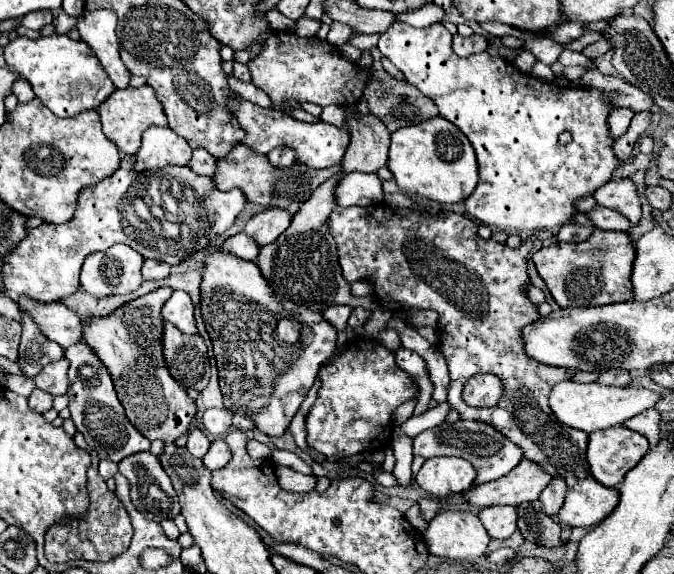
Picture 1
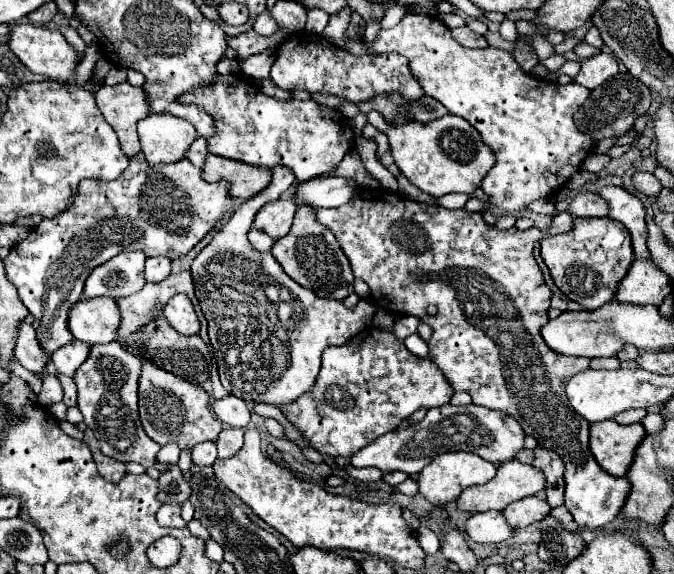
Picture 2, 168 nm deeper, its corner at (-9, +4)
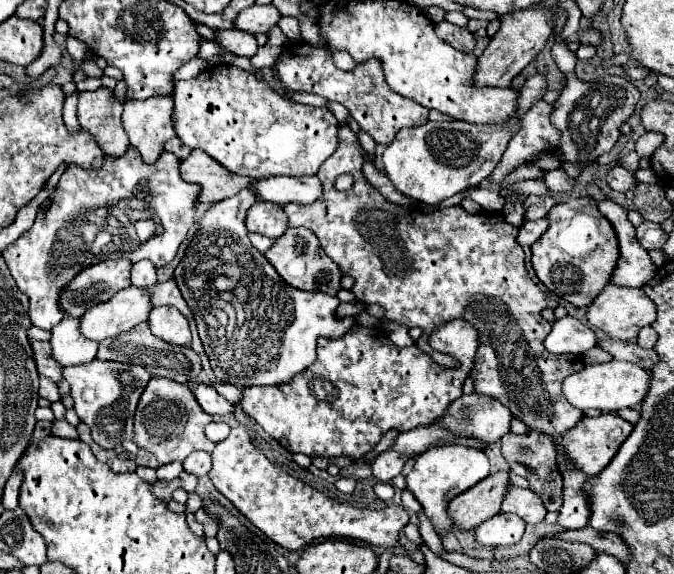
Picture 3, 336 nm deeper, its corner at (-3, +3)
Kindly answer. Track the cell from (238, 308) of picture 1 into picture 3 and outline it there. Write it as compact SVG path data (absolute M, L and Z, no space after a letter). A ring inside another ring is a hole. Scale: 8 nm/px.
M244 188L232 198L212 204L212 208L202 216L200 228L196 230L184 258L174 272L174 280L198 324L198 334L210 358L216 380L234 384L240 390L246 386L278 386L288 382L316 360L318 336L340 338L354 326L352 316L336 316L336 308L340 304L336 296L322 292L302 292L288 286L272 268L272 264L250 246L244 218L254 202L256 194L250 188Z

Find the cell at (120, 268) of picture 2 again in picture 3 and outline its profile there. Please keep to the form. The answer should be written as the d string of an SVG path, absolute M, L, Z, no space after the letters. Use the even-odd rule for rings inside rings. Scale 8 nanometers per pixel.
M106 260L78 272L60 294L60 310L70 316L82 316L90 306L106 302L118 290L130 286L130 262Z

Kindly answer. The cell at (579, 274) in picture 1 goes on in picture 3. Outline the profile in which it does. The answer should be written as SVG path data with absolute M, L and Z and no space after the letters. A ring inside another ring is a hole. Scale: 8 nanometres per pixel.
M570 198L548 212L550 226L538 242L532 244L532 268L538 280L562 300L586 308L608 284L618 262L618 240L612 224L598 212L592 198Z

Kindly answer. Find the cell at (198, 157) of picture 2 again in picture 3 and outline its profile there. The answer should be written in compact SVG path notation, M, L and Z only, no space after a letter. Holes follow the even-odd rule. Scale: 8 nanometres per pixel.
M170 138L170 142L166 142L164 150L166 150L166 152L172 152L172 154L174 154L176 158L180 158L180 160L188 158L188 154L190 154L190 148L186 148L180 138Z

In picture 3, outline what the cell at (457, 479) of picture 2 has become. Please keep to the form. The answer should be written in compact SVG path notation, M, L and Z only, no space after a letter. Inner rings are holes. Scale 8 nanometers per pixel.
M434 446L416 458L412 472L406 476L406 488L420 502L422 510L434 522L436 530L450 530L452 522L446 514L448 502L454 496L478 484L480 480L484 480L488 474L490 474L490 466L482 450L466 448L466 446Z

